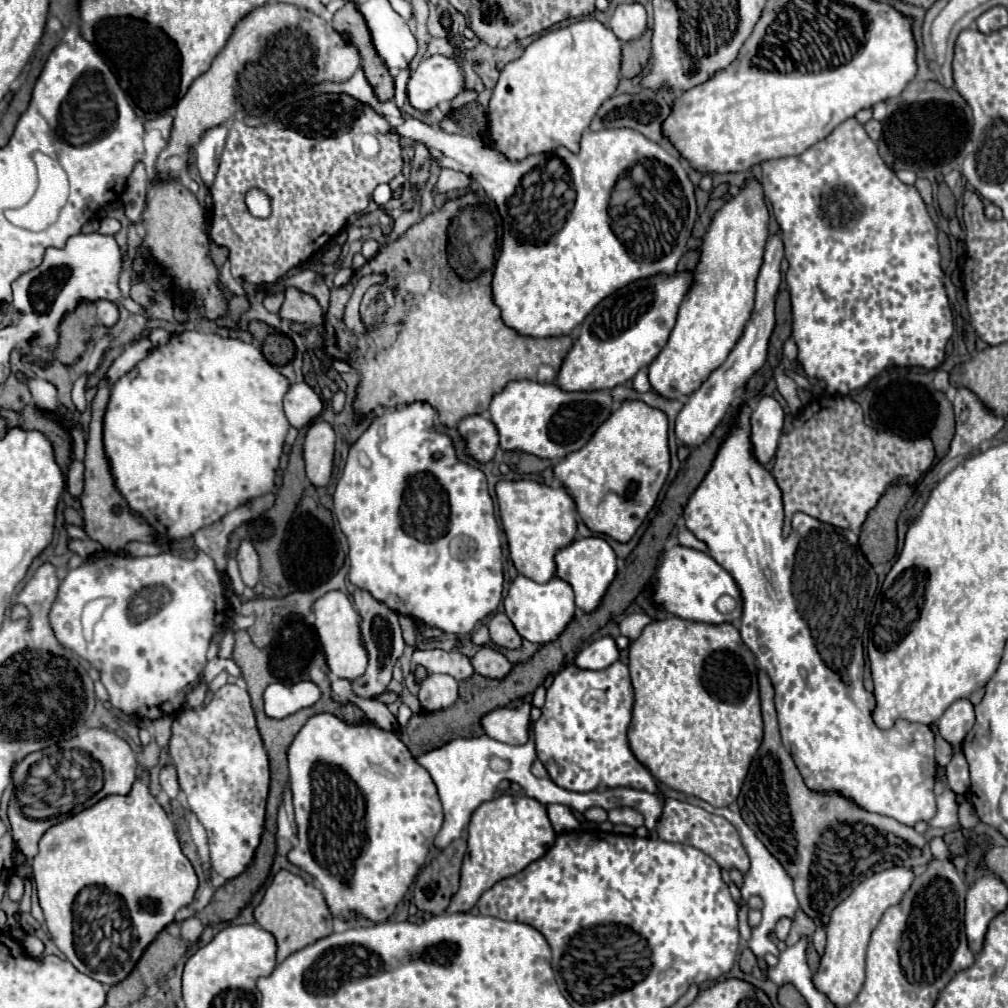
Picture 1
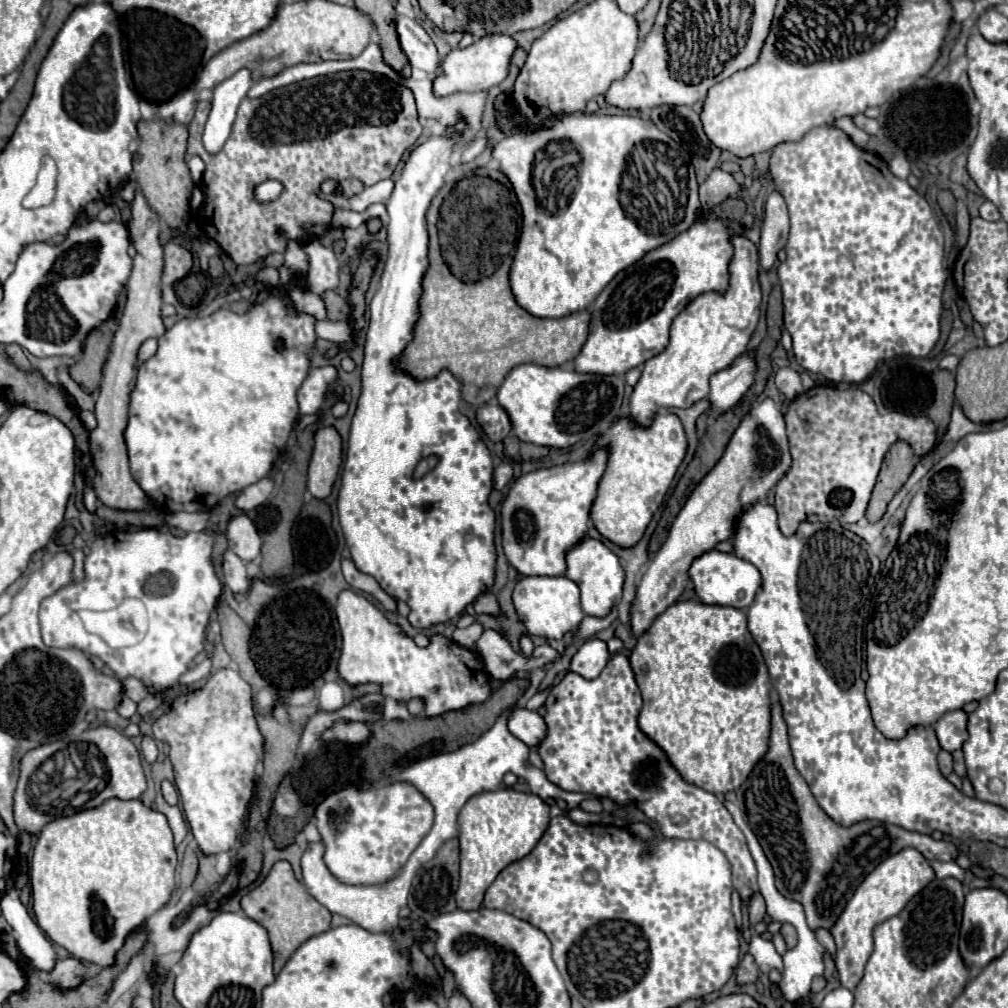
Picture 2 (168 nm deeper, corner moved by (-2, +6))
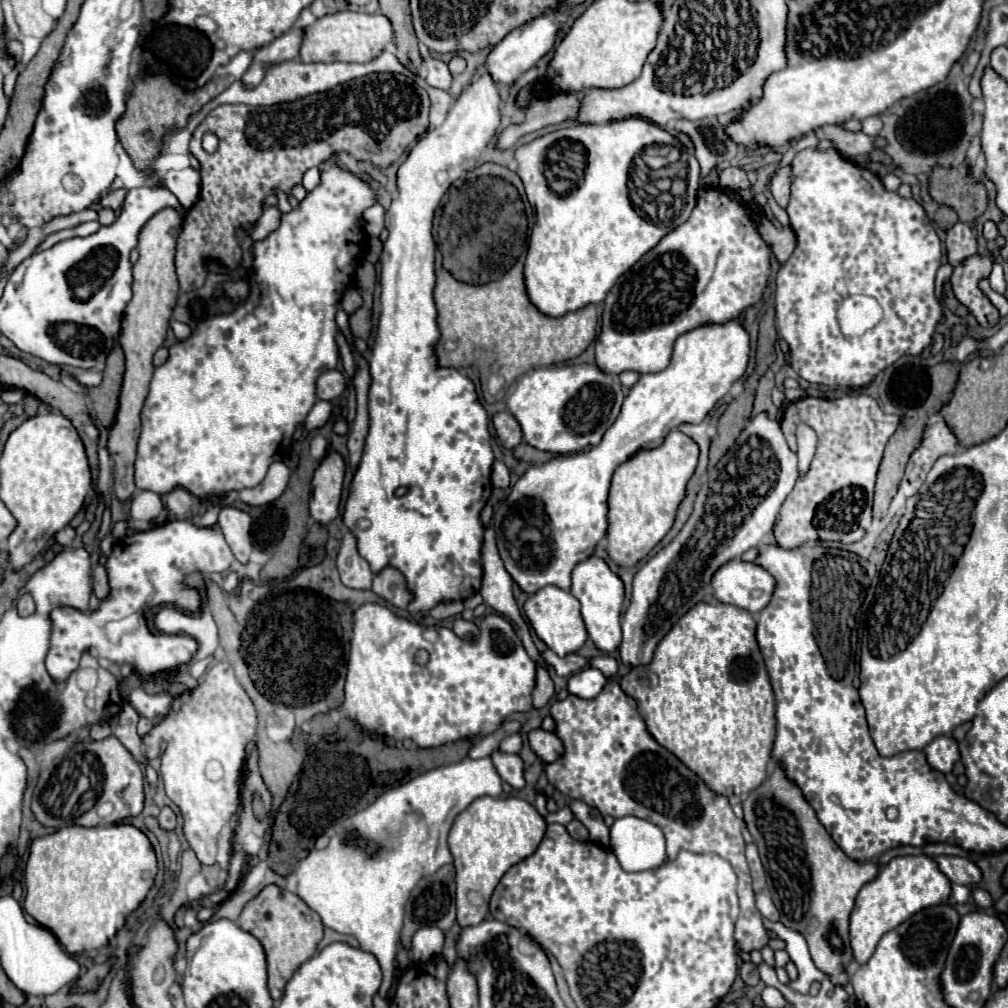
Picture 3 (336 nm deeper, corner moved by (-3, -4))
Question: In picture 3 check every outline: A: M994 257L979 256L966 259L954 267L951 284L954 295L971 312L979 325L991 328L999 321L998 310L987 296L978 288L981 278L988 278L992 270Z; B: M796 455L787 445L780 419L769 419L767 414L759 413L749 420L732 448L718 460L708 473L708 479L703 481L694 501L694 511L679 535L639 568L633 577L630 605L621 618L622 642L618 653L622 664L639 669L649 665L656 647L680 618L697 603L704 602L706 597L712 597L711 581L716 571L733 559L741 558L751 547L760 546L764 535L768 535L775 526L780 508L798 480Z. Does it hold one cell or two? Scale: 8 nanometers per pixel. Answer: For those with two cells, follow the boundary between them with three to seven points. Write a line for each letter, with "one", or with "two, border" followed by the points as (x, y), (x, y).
A: one
B: one

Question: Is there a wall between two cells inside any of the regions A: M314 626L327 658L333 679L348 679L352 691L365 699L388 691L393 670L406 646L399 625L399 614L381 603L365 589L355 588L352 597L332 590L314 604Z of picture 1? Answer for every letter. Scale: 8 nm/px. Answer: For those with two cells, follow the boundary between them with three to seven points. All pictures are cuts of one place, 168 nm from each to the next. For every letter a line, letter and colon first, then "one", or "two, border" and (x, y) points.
A: two, border (351, 597), (351, 602), (360, 616), (360, 635), (368, 660), (364, 672), (350, 681)

